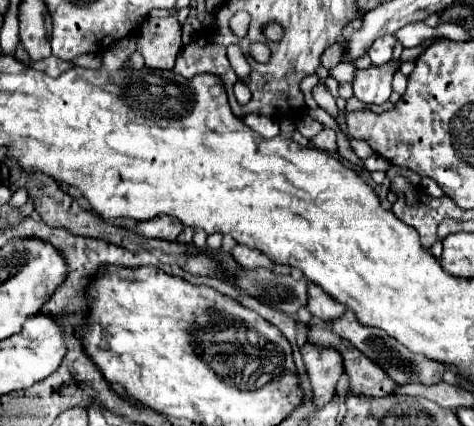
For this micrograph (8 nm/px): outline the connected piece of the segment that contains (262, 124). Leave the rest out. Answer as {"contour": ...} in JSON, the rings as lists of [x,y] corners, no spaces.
{"contour":[[[251,113],[251,115],[243,117],[243,121],[245,121],[253,131],[257,131],[257,133],[263,135],[263,137],[275,137],[275,135],[279,135],[279,123],[277,123],[277,119],[269,117],[269,115]]]}

